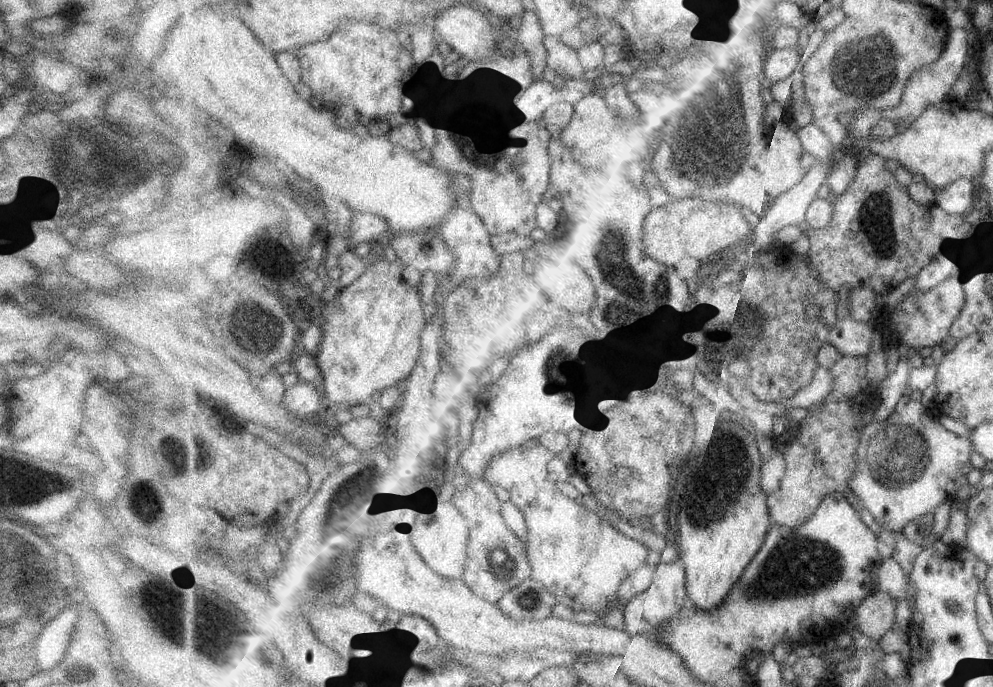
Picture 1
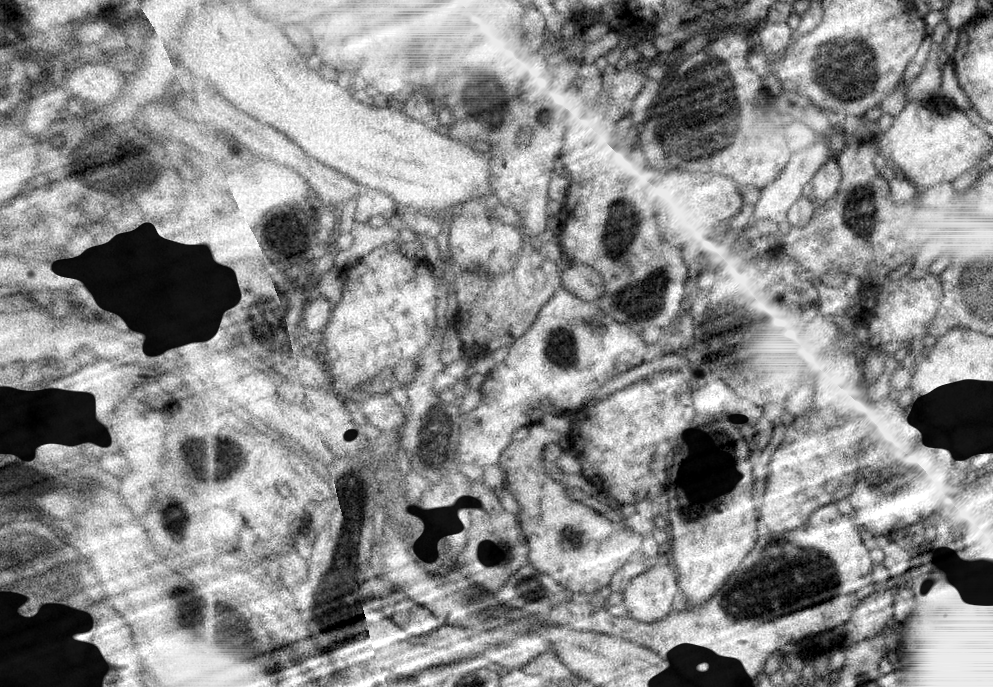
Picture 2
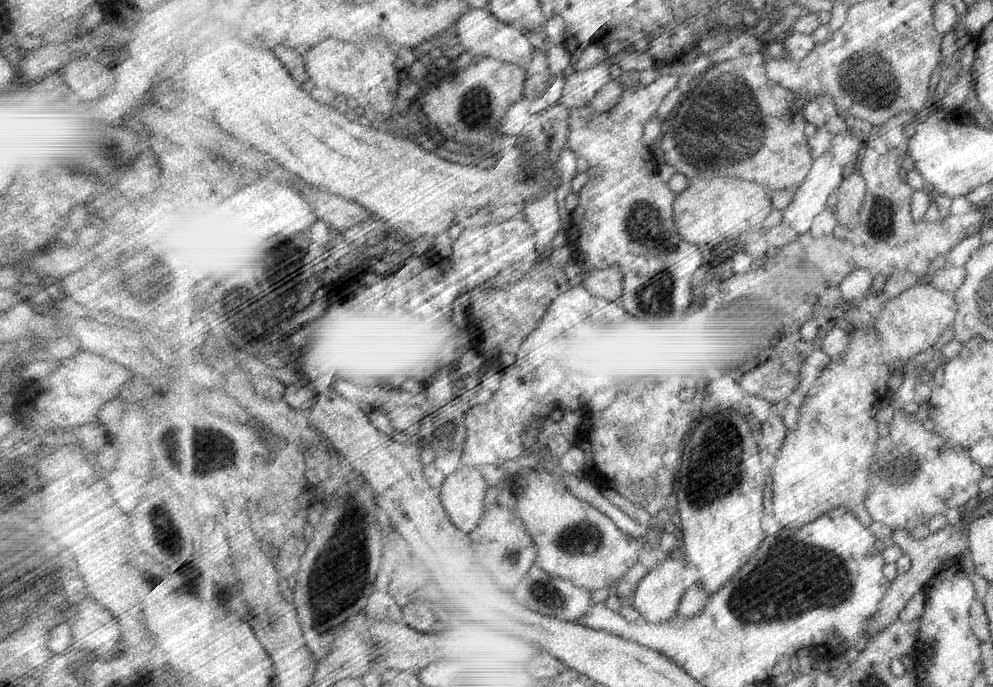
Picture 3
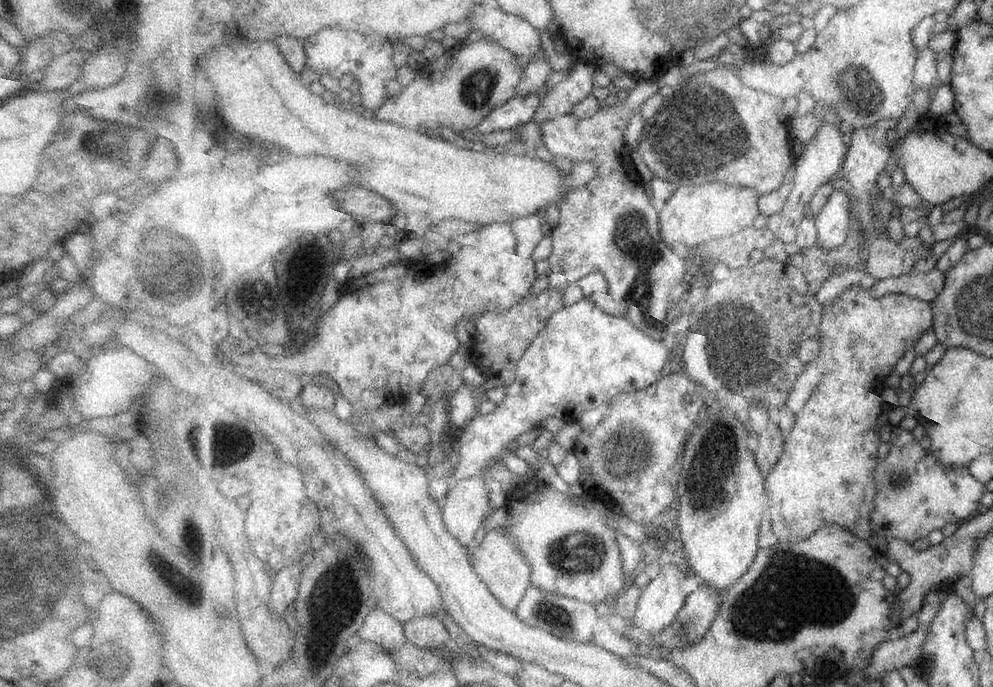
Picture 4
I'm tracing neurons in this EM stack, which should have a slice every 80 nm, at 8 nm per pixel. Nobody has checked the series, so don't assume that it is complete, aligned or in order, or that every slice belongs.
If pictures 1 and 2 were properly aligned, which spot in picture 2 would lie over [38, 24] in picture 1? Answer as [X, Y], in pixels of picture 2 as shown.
[58, 27]

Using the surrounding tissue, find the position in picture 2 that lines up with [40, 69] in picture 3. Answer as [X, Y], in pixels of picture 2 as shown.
[61, 79]

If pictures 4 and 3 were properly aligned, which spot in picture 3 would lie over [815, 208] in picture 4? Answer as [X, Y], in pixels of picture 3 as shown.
[835, 201]

